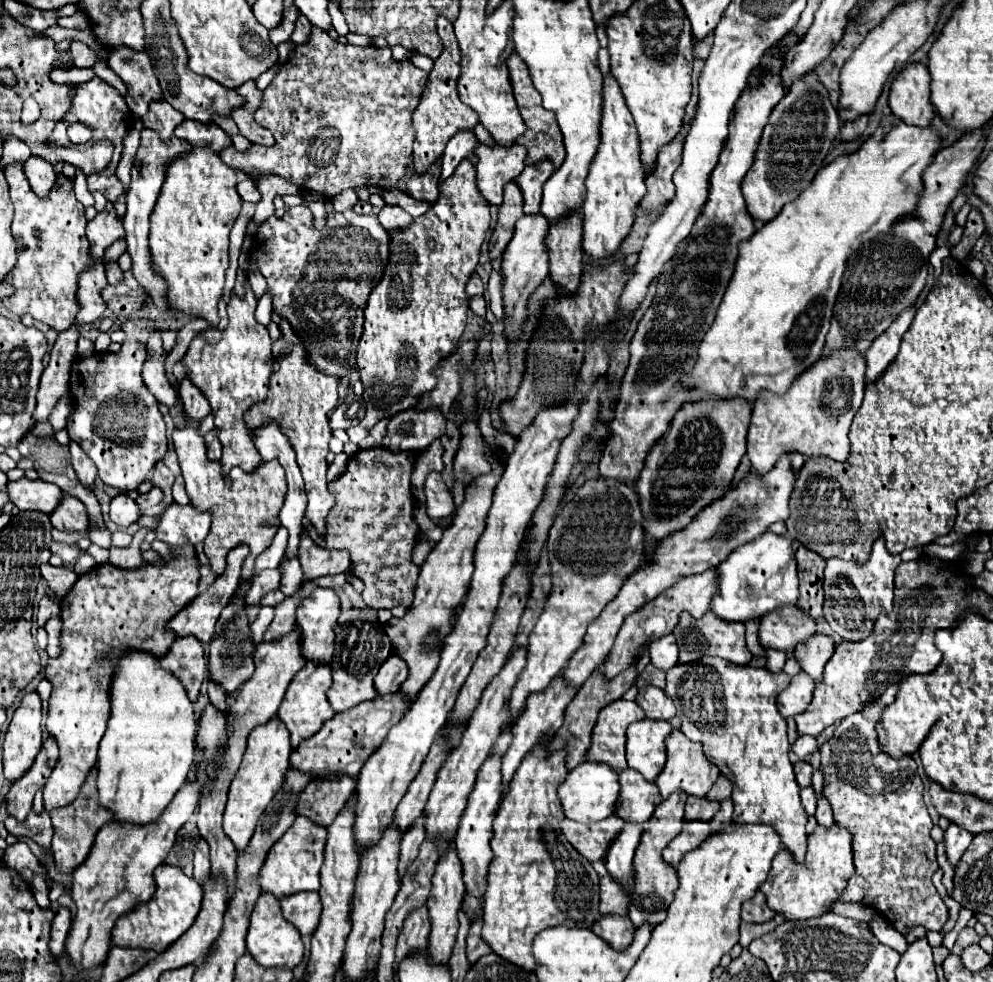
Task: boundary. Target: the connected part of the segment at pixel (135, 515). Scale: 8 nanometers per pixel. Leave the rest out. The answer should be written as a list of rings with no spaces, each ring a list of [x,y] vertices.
[[[117,495],[117,497],[113,497],[109,519],[115,525],[129,527],[131,523],[135,523],[139,519],[139,515],[141,515],[141,511],[139,511],[137,503],[129,495]]]

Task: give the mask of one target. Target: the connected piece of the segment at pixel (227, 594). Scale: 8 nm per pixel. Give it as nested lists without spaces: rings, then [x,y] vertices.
[[[239,545],[239,547],[231,549],[229,555],[227,555],[227,569],[225,569],[225,573],[223,573],[219,579],[215,579],[215,581],[209,585],[207,591],[203,591],[201,595],[197,595],[185,609],[181,609],[181,611],[171,619],[171,623],[167,623],[167,629],[169,629],[169,631],[175,631],[177,637],[189,637],[189,635],[191,635],[191,637],[199,639],[201,643],[211,641],[211,637],[213,637],[213,633],[215,633],[215,623],[217,623],[217,619],[219,619],[223,607],[227,607],[227,603],[231,601],[233,593],[235,593],[237,587],[239,587],[241,565],[243,565],[243,559],[247,557],[247,553],[249,553],[249,549],[247,549],[245,545]]]

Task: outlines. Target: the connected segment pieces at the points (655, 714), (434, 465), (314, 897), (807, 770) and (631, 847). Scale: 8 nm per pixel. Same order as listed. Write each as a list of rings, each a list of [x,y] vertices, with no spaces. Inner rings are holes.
[[[653,685],[641,687],[635,703],[639,703],[639,707],[645,711],[647,719],[665,719],[669,721],[671,717],[675,717],[675,705],[671,703],[671,697]]]
[[[435,439],[431,443],[431,447],[427,447],[419,457],[417,457],[417,463],[415,463],[415,469],[413,469],[413,475],[411,475],[411,485],[417,489],[417,491],[423,491],[423,483],[425,483],[425,475],[429,475],[431,471],[443,471],[443,447],[441,447],[441,441]]]
[[[305,891],[281,899],[283,917],[293,923],[301,935],[311,935],[317,929],[321,915],[321,901],[317,891]]]
[[[795,763],[795,779],[799,787],[809,787],[811,785],[811,765],[809,763]]]
[[[625,823],[623,831],[617,835],[615,843],[611,845],[611,849],[605,857],[607,871],[623,885],[623,889],[627,893],[633,891],[631,889],[633,887],[633,855],[635,855],[641,835],[643,835],[641,825]]]

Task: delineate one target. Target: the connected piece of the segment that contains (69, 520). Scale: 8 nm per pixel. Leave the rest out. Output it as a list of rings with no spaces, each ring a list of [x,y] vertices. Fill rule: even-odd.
[[[63,493],[63,501],[51,513],[51,523],[53,523],[53,527],[57,527],[59,531],[65,531],[65,533],[85,533],[89,527],[87,509],[83,507],[83,503],[79,499]]]

